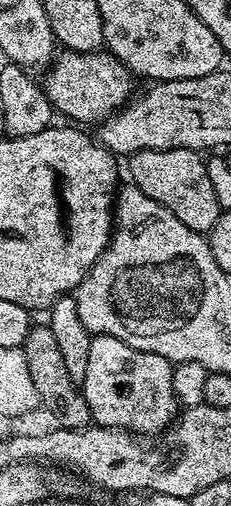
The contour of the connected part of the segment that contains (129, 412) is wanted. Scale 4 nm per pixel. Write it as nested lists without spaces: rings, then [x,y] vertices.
[[[96,335],[89,345],[89,366],[81,390],[92,420],[100,427],[129,431],[136,437],[155,437],[166,432],[181,411],[173,389],[174,366],[157,353],[133,349],[125,341]]]

